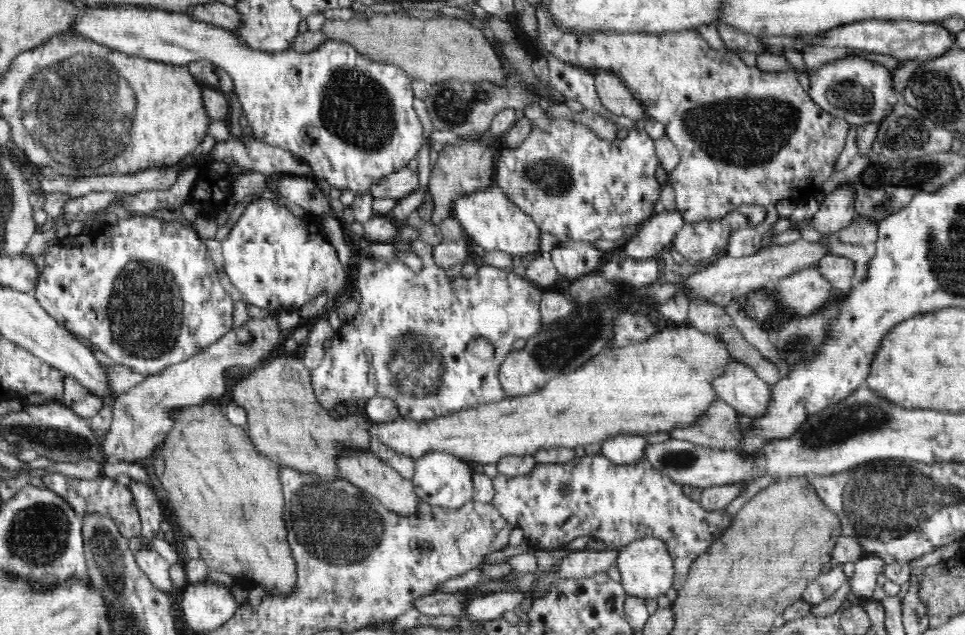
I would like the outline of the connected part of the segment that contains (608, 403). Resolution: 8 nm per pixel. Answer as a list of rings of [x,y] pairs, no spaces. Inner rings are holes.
[[[668,327],[663,331],[654,333],[649,339],[640,341],[639,343],[629,343],[620,348],[604,348],[602,352],[596,354],[588,360],[586,365],[582,365],[578,370],[568,374],[558,374],[555,378],[550,378],[550,381],[542,389],[534,391],[532,394],[524,395],[523,397],[504,397],[498,402],[491,402],[486,405],[478,405],[474,409],[466,409],[459,413],[448,415],[447,417],[440,417],[434,421],[412,421],[408,417],[400,417],[390,419],[388,422],[370,423],[367,428],[367,436],[369,440],[378,440],[380,444],[384,444],[385,448],[390,448],[396,452],[397,456],[410,457],[413,460],[420,458],[423,454],[444,451],[452,456],[458,456],[460,460],[468,460],[468,462],[478,462],[478,464],[496,464],[504,457],[524,457],[533,456],[533,454],[540,450],[540,448],[564,446],[566,448],[575,449],[576,446],[586,446],[586,444],[602,444],[607,438],[616,437],[620,432],[628,432],[628,435],[654,434],[654,432],[666,432],[666,430],[676,428],[688,428],[702,416],[708,414],[708,410],[712,408],[712,404],[716,404],[720,400],[720,395],[714,387],[719,378],[724,377],[724,370],[728,368],[728,364],[733,364],[728,358],[728,351],[725,348],[725,342],[711,332],[702,332],[697,328],[671,328]]]

